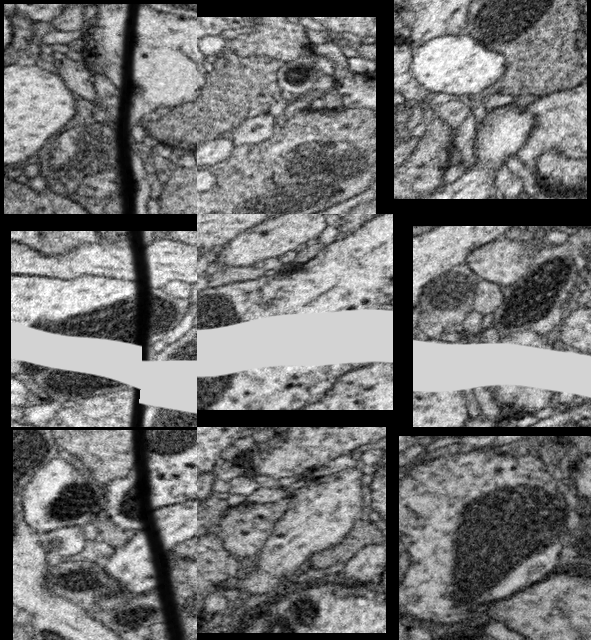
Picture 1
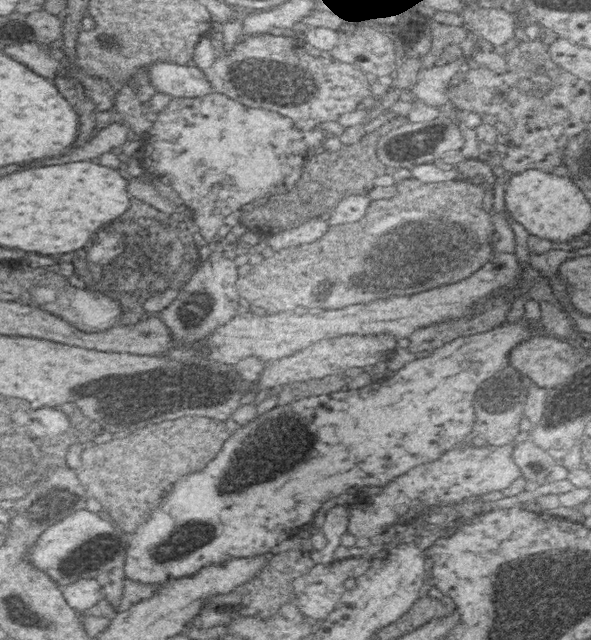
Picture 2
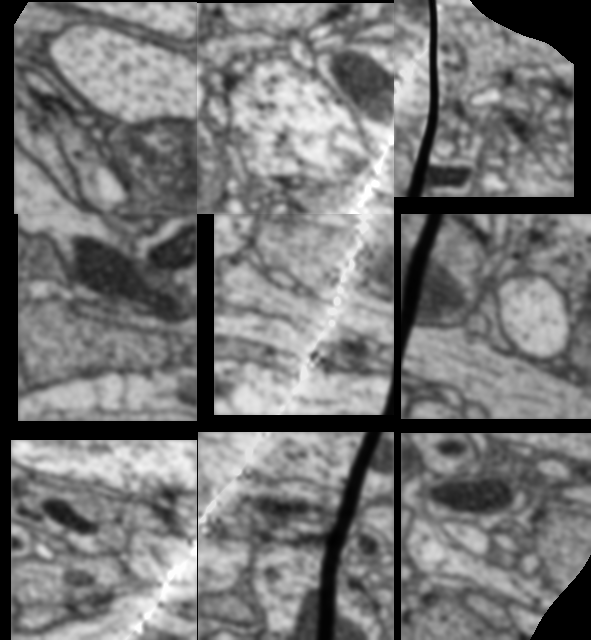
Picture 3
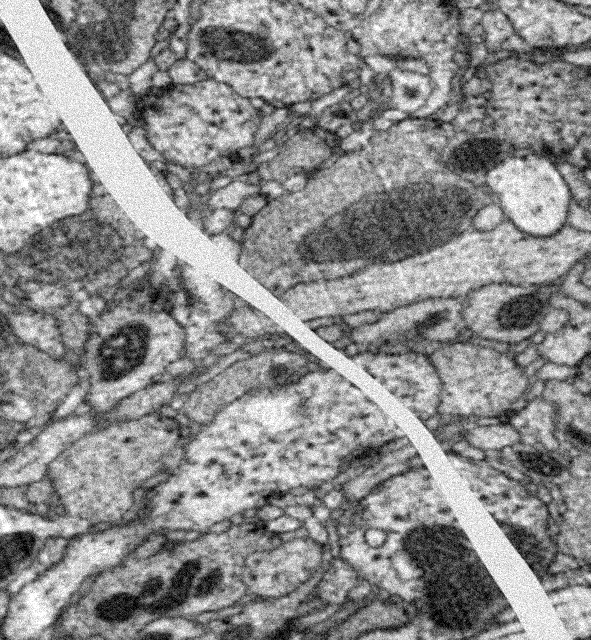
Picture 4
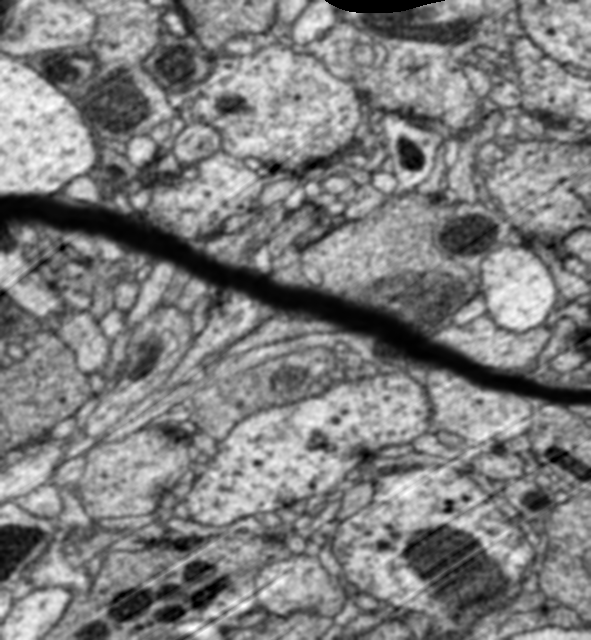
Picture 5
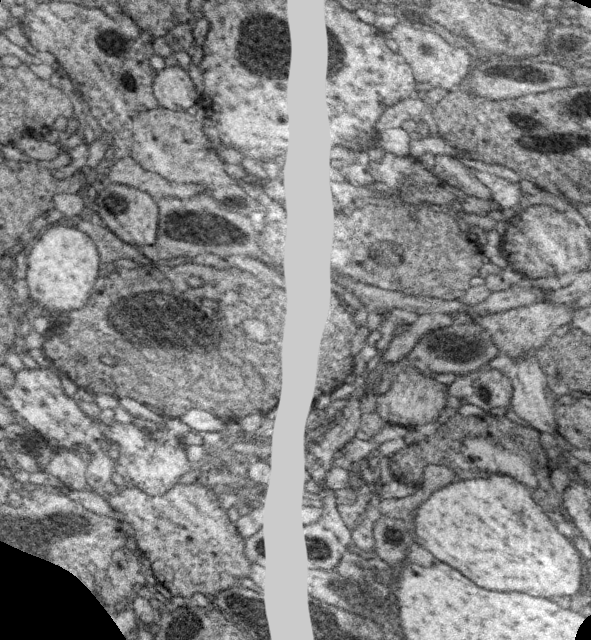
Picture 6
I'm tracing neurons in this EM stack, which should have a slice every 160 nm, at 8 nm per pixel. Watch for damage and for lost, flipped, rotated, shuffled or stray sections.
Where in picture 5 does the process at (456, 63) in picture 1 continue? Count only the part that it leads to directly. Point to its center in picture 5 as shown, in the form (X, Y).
(520, 292)

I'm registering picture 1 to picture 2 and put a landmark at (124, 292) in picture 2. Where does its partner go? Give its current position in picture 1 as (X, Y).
(80, 206)

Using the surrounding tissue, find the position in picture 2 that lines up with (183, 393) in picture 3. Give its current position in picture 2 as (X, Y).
(257, 465)

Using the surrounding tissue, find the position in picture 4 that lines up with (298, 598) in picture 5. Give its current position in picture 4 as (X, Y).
(290, 590)

